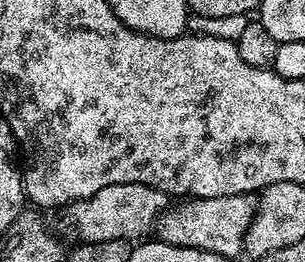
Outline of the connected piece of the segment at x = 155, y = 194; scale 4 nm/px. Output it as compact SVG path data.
M125 182L123 185L108 185L88 199L71 203L66 214L78 229L79 240L86 243L124 240L138 241L155 228L159 216L167 210L168 197L155 187Z

